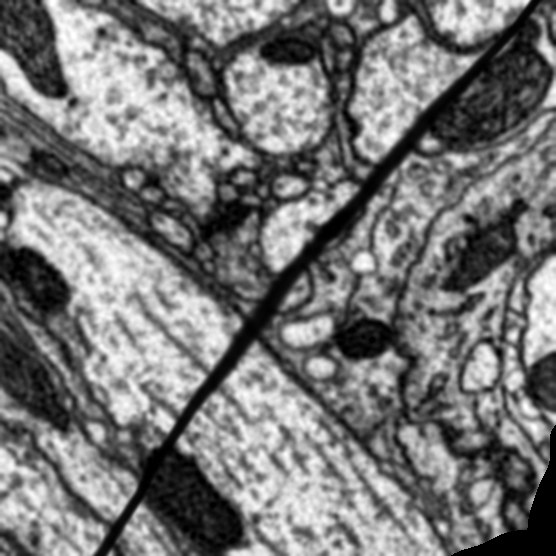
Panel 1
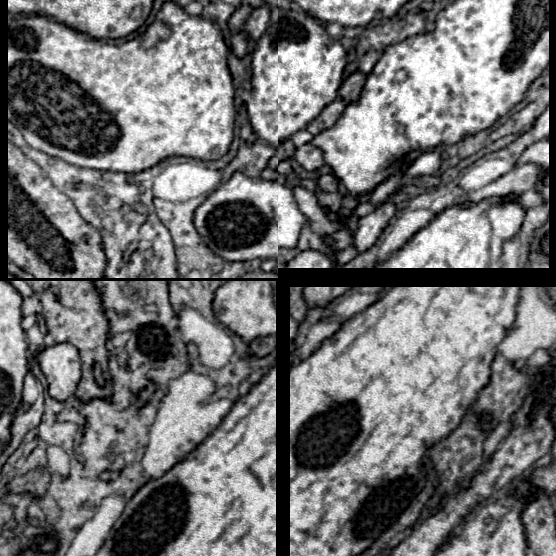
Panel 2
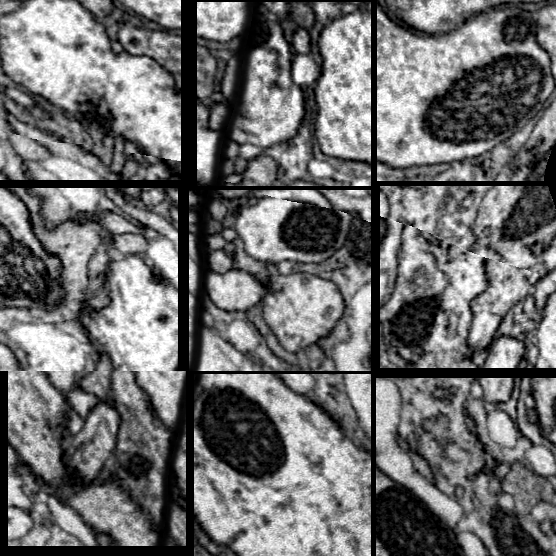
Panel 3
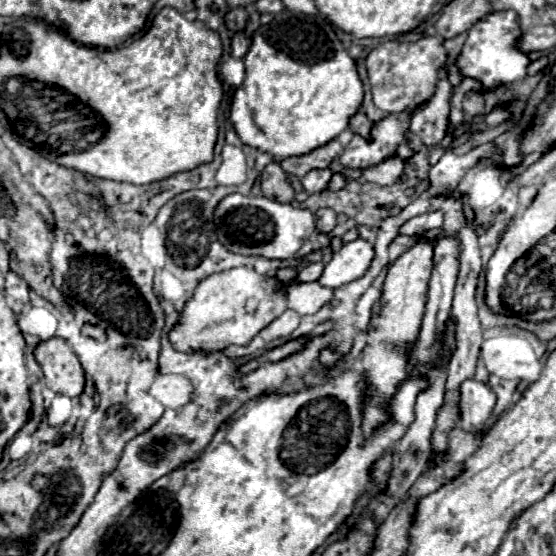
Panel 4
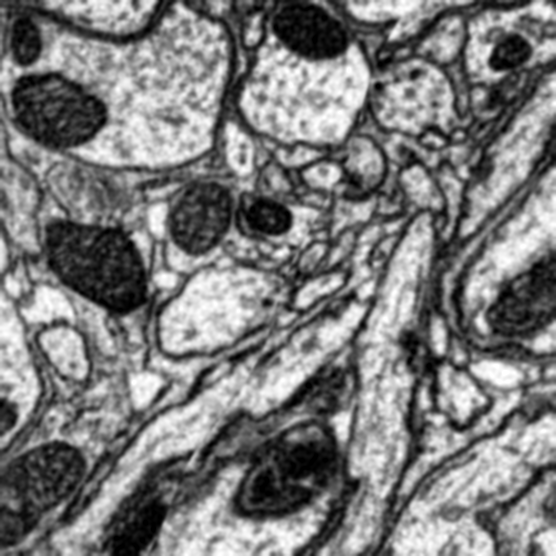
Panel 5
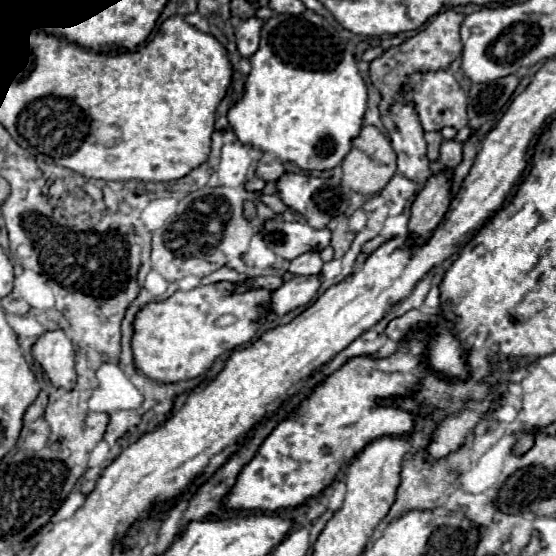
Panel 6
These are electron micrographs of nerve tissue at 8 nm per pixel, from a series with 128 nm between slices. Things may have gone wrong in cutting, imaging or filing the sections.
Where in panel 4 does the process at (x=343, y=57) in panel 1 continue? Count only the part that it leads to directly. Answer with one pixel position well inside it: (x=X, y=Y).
(x=240, y=44)

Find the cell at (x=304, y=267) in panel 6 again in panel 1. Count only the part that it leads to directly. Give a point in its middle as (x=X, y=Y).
(x=228, y=194)

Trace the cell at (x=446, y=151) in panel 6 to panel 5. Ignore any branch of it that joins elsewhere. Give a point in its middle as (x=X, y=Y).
(x=453, y=190)

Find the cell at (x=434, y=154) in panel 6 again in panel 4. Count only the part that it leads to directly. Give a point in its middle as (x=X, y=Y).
(x=430, y=122)

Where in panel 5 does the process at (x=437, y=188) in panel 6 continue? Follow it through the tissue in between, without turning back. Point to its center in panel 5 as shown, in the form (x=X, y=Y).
(x=380, y=444)

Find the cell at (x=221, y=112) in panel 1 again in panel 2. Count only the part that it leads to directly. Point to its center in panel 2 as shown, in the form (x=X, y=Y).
(x=326, y=118)

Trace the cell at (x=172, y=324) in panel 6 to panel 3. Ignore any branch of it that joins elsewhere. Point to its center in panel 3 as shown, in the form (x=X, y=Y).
(x=299, y=309)

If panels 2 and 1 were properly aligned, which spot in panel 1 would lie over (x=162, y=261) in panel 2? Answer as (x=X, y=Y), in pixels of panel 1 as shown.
(x=387, y=252)

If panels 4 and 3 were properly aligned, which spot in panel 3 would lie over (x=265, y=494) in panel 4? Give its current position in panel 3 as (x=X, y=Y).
(x=299, y=497)

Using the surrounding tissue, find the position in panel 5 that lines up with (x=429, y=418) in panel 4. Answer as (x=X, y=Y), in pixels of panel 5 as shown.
(x=423, y=430)

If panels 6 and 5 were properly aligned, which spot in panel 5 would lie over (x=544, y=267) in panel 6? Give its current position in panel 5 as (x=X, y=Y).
(x=538, y=279)

